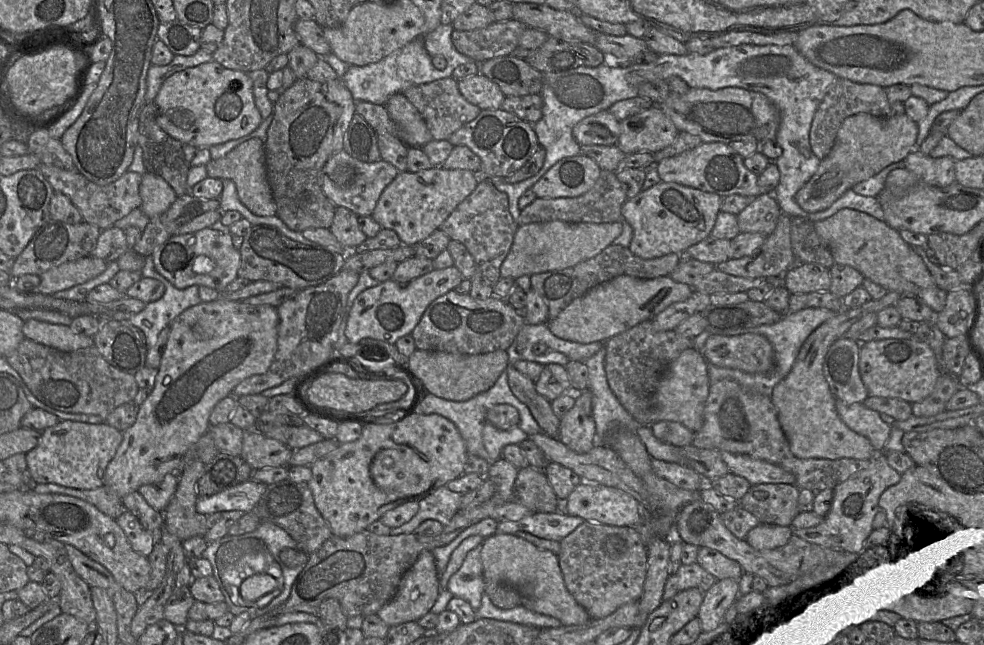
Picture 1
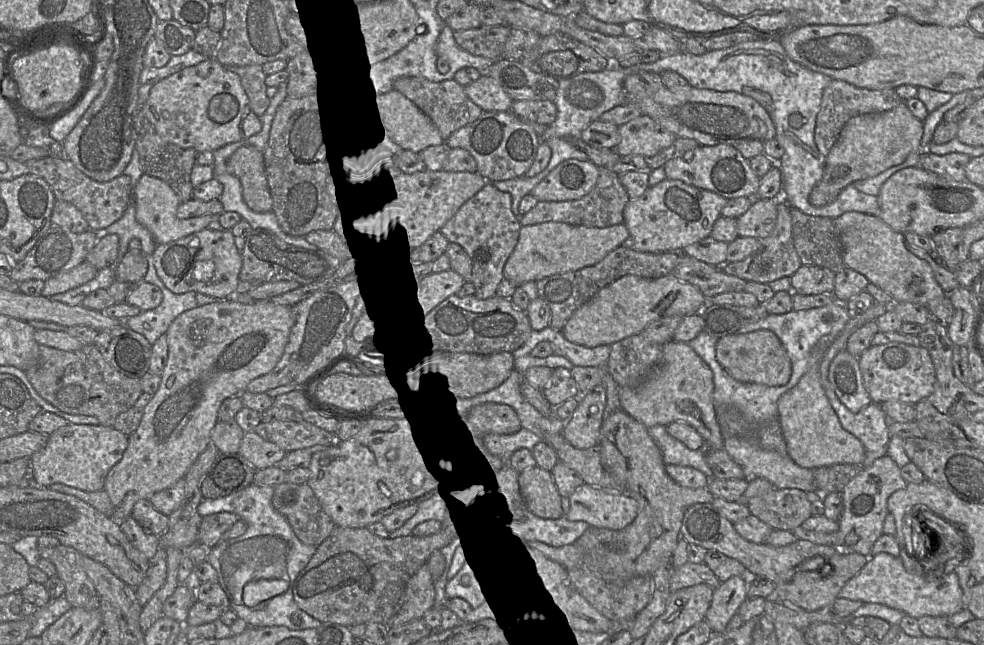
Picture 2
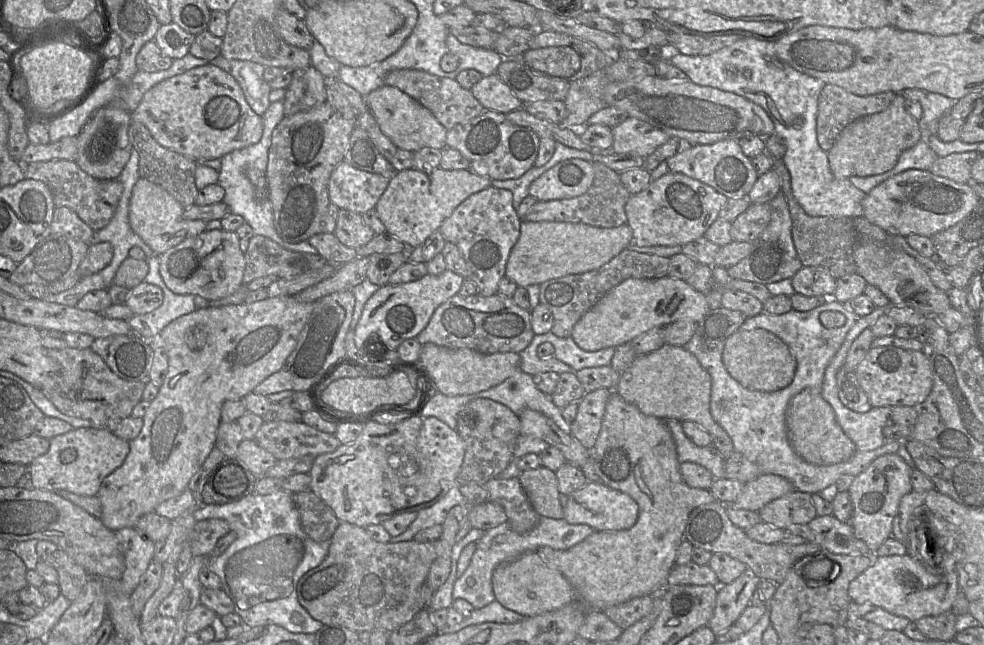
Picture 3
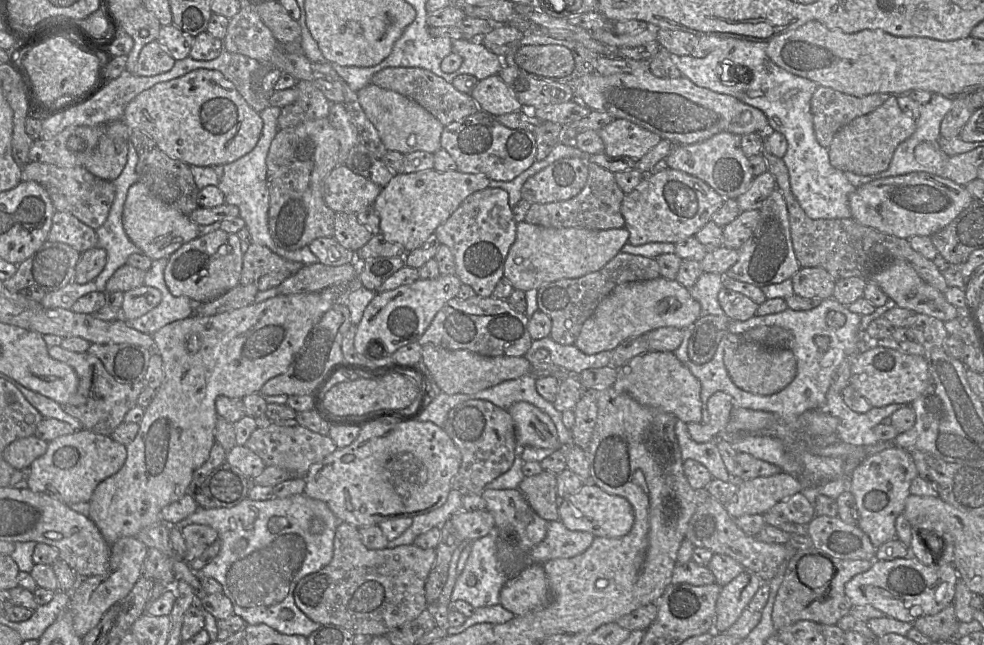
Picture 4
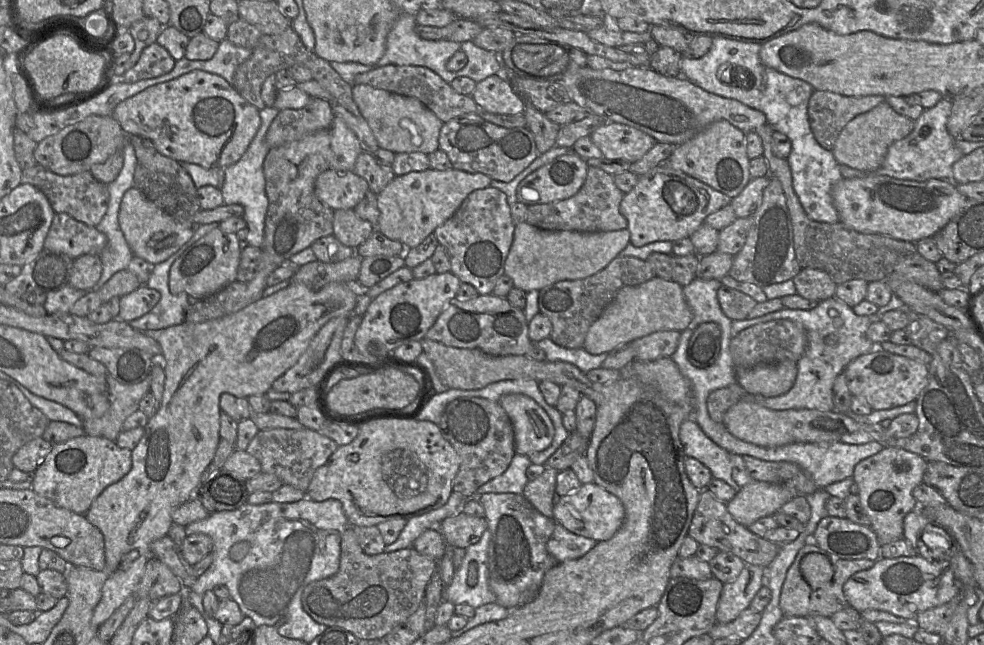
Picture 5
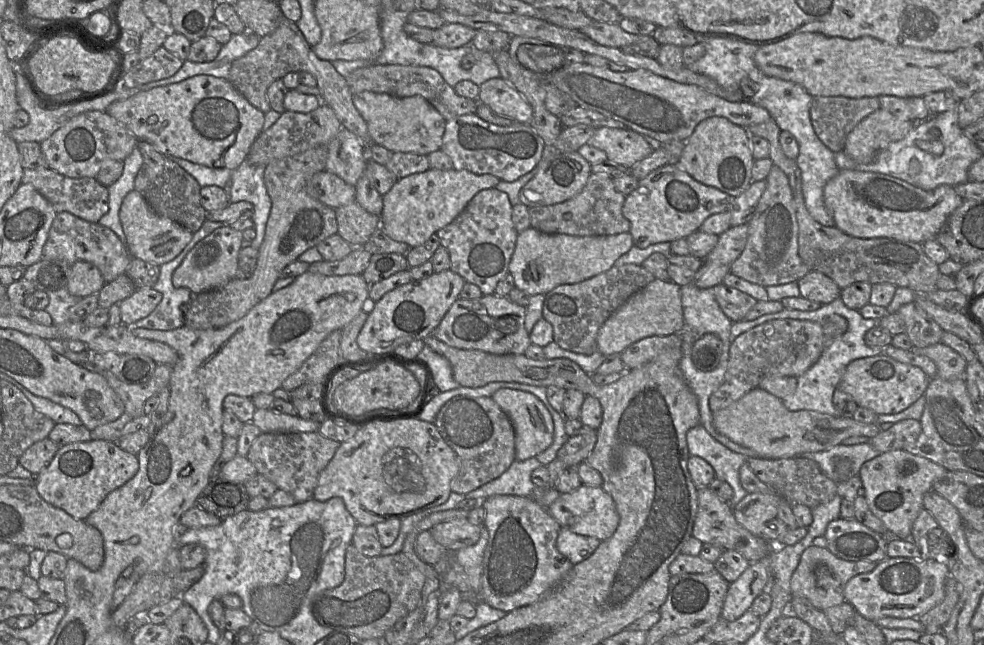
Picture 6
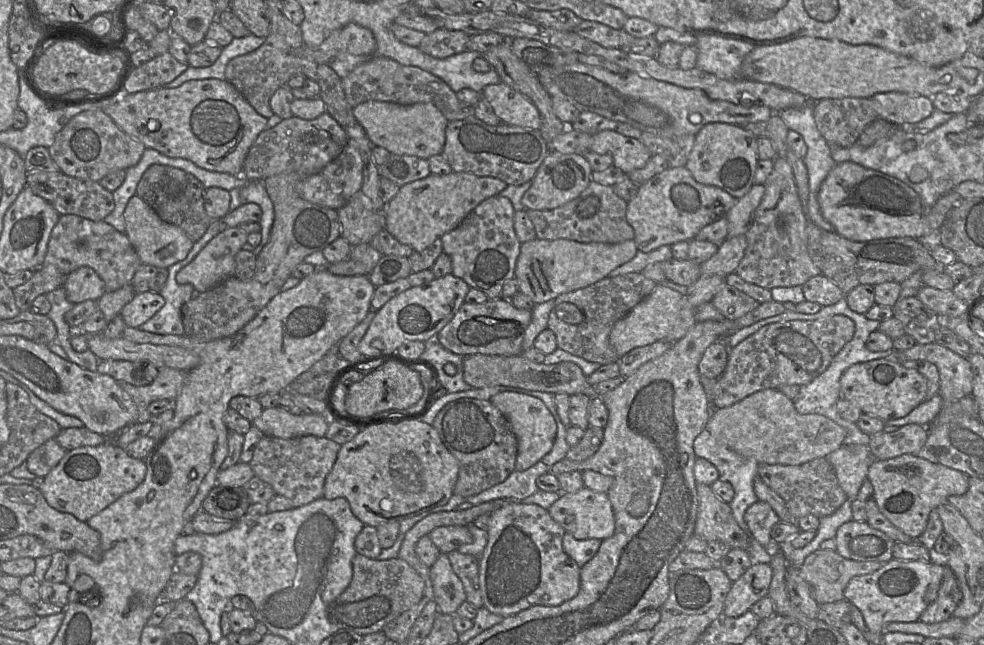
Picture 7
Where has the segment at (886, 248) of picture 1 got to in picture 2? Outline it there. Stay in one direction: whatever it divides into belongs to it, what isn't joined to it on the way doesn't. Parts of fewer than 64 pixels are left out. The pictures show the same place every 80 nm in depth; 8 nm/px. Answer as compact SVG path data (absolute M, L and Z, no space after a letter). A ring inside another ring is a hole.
M849 211L833 219L833 224L842 244L844 265L864 275L869 283L890 294L893 303L911 302L927 306L930 301L948 295L935 280L928 263L908 251L905 246L904 234L894 231L880 217Z

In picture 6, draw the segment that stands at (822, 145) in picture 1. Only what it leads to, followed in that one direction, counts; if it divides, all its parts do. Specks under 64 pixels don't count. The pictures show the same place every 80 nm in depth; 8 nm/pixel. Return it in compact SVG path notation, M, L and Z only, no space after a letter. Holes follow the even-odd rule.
M816 96L812 99L810 118L818 138L836 153L843 150L847 136L856 125L879 108L878 96Z

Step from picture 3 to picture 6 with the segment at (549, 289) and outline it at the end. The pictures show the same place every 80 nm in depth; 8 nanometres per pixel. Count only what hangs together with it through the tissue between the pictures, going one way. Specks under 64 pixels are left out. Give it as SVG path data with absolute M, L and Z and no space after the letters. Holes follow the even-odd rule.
M614 265L609 270L575 284L562 284L544 295L543 318L553 328L553 340L561 348L590 355L598 351L597 335L604 322L633 294L655 279L643 265Z

